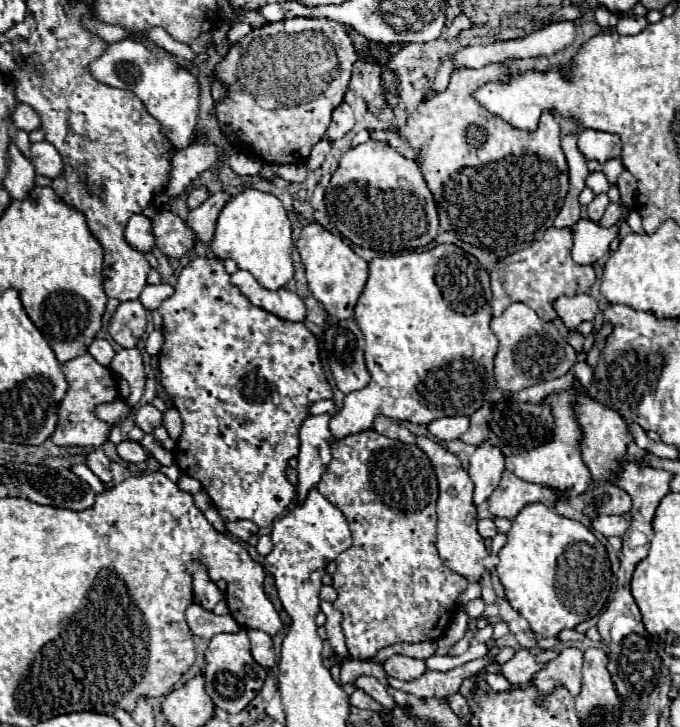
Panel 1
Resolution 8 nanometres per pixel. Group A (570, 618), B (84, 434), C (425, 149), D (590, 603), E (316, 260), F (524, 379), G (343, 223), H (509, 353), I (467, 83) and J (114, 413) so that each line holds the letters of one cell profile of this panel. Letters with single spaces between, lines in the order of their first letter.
A D
B
C I
E
F H
G
J

